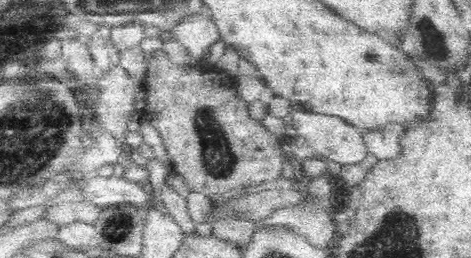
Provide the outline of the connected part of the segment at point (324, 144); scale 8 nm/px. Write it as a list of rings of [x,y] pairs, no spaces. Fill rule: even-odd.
[[[293,104],[287,121],[315,149],[320,158],[327,158],[344,165],[359,162],[366,155],[363,131],[339,117],[309,111],[301,104]]]

